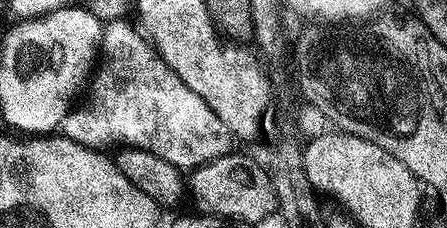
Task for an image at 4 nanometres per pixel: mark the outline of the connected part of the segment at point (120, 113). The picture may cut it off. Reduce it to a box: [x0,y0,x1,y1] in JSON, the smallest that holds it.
[60,19,232,170]

